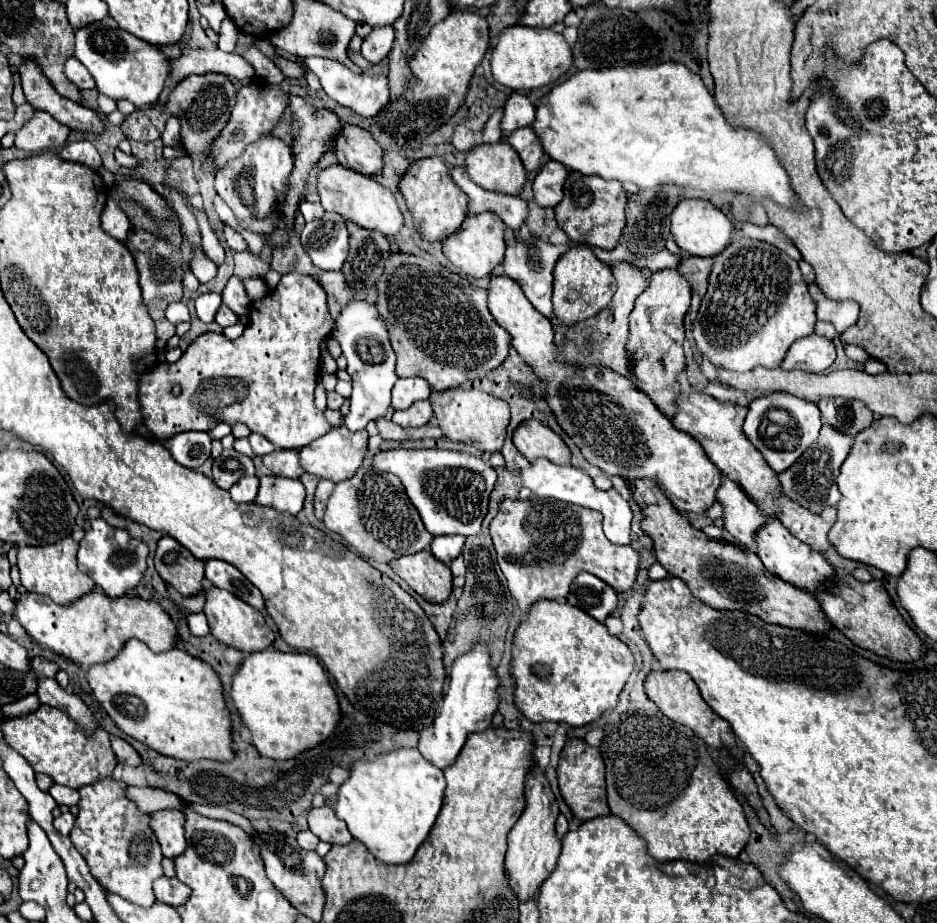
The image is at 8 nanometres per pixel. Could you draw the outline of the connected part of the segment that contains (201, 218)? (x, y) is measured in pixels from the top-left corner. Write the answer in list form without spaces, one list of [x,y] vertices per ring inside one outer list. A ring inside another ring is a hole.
[[[178,191],[178,195],[184,199],[184,203],[188,205],[188,209],[194,213],[194,217],[196,217],[196,221],[198,221],[200,235],[202,235],[202,249],[204,249],[206,257],[212,259],[216,265],[222,265],[222,261],[224,261],[224,249],[222,249],[222,245],[218,243],[216,235],[212,233],[212,229],[210,229],[210,225],[208,225],[208,219],[206,219],[204,211],[194,209],[194,207],[190,205],[190,197],[188,197],[184,191]]]

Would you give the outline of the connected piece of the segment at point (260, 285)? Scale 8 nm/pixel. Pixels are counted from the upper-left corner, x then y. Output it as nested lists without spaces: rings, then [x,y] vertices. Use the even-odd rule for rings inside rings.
[[[258,277],[258,279],[248,279],[246,283],[246,291],[248,291],[248,297],[254,301],[254,299],[260,299],[260,297],[264,297],[266,293],[268,293],[268,287],[266,287],[266,283]]]

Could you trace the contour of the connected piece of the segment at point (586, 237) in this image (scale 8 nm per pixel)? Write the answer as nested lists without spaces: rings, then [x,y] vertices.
[[[570,171],[564,183],[564,199],[554,207],[558,225],[568,233],[572,241],[588,243],[602,249],[614,249],[626,223],[626,189],[618,181],[606,181],[596,175],[582,175]]]

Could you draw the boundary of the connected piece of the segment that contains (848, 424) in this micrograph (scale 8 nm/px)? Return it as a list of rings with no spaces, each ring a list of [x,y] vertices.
[[[820,401],[818,409],[824,423],[850,437],[866,429],[874,419],[874,413],[870,413],[870,409],[866,409],[860,401]]]

